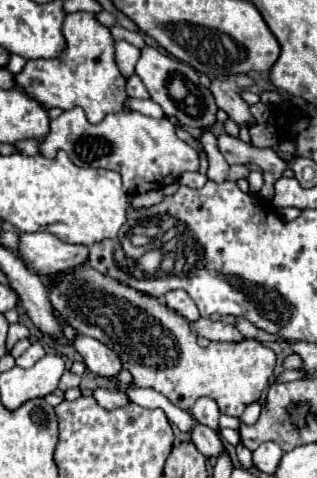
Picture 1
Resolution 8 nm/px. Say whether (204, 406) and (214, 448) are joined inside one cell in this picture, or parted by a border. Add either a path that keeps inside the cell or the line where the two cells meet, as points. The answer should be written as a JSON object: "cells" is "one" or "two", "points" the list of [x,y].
{"cells":"two","points":[[195,422],[201,423],[202,425],[210,427],[210,429],[219,432]]}

